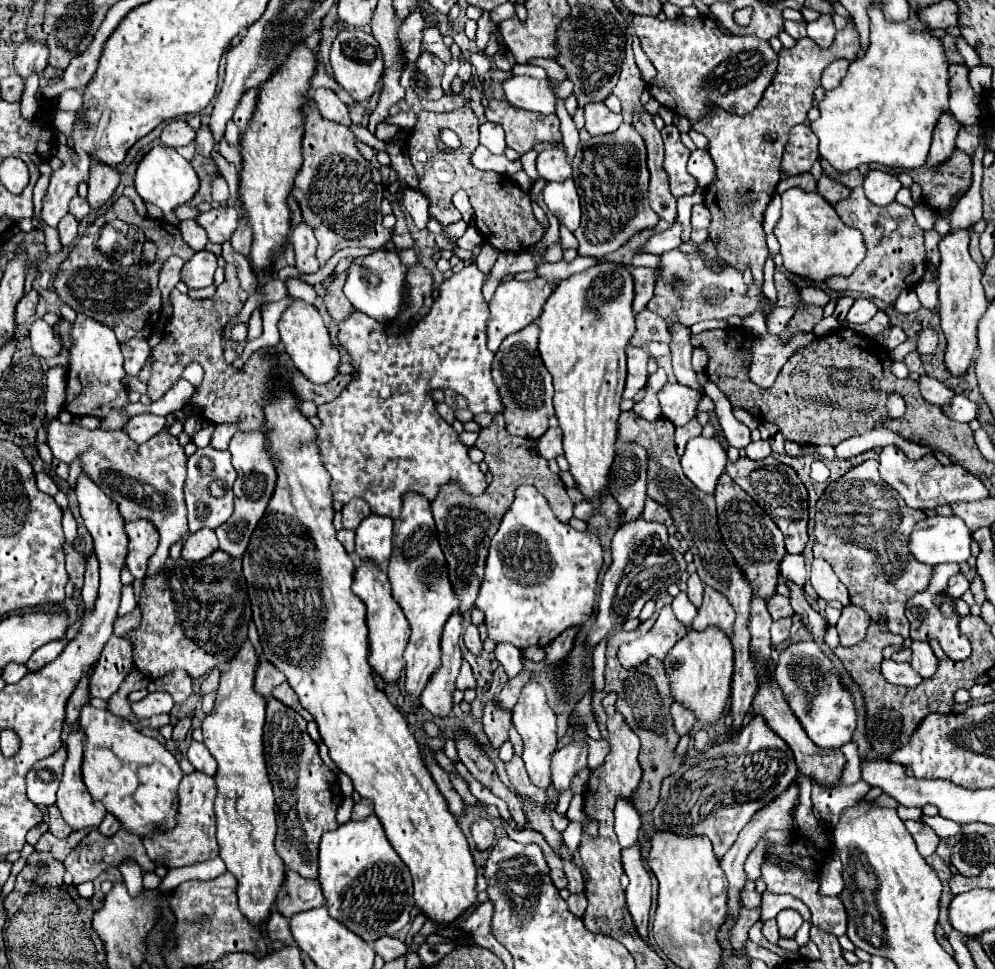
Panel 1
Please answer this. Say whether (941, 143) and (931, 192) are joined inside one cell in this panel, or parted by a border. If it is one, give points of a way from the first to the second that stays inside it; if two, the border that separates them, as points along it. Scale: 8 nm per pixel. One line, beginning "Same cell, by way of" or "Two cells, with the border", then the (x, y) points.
Two cells, with the border (926, 163), (930, 168), (933, 169), (940, 167), (940, 164), (943, 164), (944, 160), (947, 160), (957, 147)

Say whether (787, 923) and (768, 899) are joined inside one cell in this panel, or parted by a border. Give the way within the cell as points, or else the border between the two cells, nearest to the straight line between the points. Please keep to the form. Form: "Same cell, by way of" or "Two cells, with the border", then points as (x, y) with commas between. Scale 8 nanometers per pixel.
Two cells, with the border (776, 919), (776, 916), (778, 916), (778, 914), (782, 910), (793, 909), (797, 910), (797, 912), (801, 914), (805, 922)

